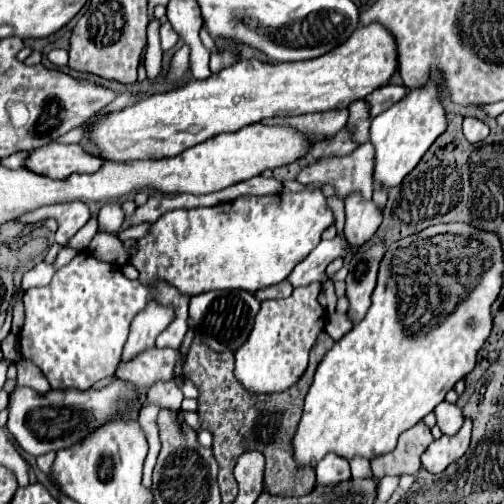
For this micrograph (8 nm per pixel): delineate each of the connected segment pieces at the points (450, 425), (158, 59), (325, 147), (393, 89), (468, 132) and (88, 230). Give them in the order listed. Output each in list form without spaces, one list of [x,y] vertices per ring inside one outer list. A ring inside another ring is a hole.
[[[440,402],[434,412],[436,412],[438,426],[440,426],[442,434],[446,434],[446,436],[454,436],[454,434],[462,428],[462,424],[464,424],[462,410],[460,410],[456,404]]]
[[[154,18],[152,24],[148,26],[148,50],[146,50],[146,58],[144,58],[146,76],[150,82],[156,82],[162,72],[162,48],[160,48],[158,28],[160,28],[160,22]]]
[[[344,126],[340,132],[336,132],[334,136],[322,140],[322,142],[316,142],[314,148],[310,150],[310,156],[312,158],[322,158],[322,156],[344,156],[344,154],[350,154],[354,148],[358,146],[358,142],[352,140],[352,134],[350,130]]]
[[[388,84],[388,86],[382,86],[380,90],[372,92],[366,98],[366,104],[370,108],[370,118],[374,118],[376,114],[388,110],[392,104],[400,102],[400,98],[404,98],[404,94],[406,94],[406,88],[404,86],[396,86],[396,84]]]
[[[470,116],[464,118],[464,136],[466,136],[468,142],[472,142],[472,144],[482,142],[488,134],[490,134],[490,128],[484,122],[470,118]]]
[[[92,216],[92,218],[76,232],[76,236],[68,242],[68,246],[86,248],[86,246],[90,244],[90,240],[96,236],[96,232],[98,232],[98,220],[96,220],[96,216]]]

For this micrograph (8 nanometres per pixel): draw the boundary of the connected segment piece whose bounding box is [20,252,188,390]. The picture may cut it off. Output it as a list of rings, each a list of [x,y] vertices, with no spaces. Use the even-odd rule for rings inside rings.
[[[80,252],[70,264],[56,270],[48,286],[30,288],[26,292],[26,322],[20,330],[22,358],[32,360],[44,372],[52,390],[88,390],[114,374],[128,338],[128,326],[150,298],[176,306],[174,322],[158,336],[156,344],[158,348],[178,348],[188,330],[188,298],[180,298],[180,294],[164,282],[152,288],[142,286],[138,280],[132,282],[118,266]]]

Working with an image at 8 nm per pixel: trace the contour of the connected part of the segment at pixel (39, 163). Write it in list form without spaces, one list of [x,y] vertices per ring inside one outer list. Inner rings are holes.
[[[52,142],[40,150],[32,150],[24,162],[24,168],[48,176],[52,180],[66,180],[74,172],[96,172],[102,166],[100,158],[84,152],[80,144]]]

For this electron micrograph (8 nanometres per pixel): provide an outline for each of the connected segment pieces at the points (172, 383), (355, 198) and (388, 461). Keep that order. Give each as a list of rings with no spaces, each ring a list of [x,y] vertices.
[[[166,380],[166,382],[154,382],[148,388],[148,404],[158,404],[160,408],[170,408],[170,410],[180,410],[184,396],[182,390],[178,388],[176,380]]]
[[[350,194],[344,198],[346,204],[346,238],[356,246],[362,246],[378,230],[382,222],[382,210],[372,202],[362,198],[362,194]]]
[[[418,422],[398,438],[398,446],[392,452],[370,460],[372,474],[376,478],[416,474],[420,470],[420,454],[424,454],[432,440],[430,428],[424,422]]]

